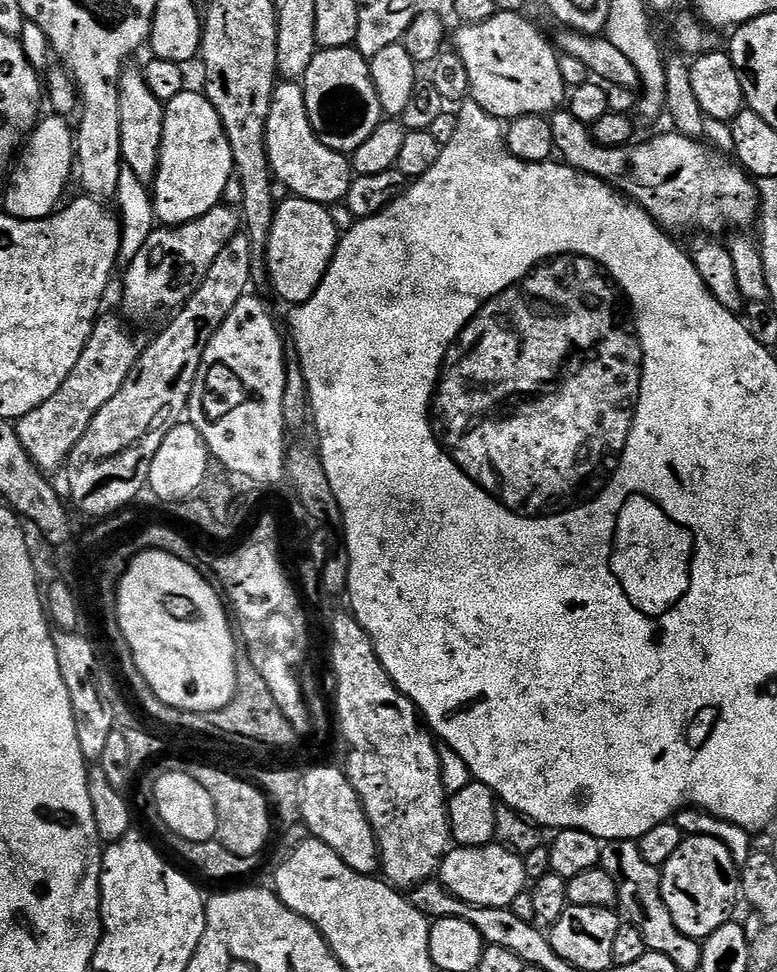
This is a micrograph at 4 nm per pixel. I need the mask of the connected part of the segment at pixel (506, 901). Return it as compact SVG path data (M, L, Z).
M499 842L477 848L453 847L440 863L438 880L463 903L474 907L495 908L511 908L514 898L518 898L518 894L522 894L529 883L523 856L518 852L511 852Z

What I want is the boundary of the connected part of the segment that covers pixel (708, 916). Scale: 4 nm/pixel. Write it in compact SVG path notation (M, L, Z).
M685 835L682 846L674 850L673 857L663 865L660 875L663 901L682 934L703 940L718 927L733 921L741 893L739 869L731 850L718 837Z

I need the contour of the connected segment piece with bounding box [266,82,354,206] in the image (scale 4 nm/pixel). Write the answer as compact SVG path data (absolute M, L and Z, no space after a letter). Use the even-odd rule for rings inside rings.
M300 82L277 83L272 95L270 114L266 122L266 146L272 175L289 188L293 197L315 204L333 206L345 199L352 185L354 173L349 157L342 152L322 146L314 134L308 117L304 86Z

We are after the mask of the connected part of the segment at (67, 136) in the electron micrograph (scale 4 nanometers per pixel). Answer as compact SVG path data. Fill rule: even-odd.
M48 114L32 129L32 135L28 137L14 164L14 171L7 181L8 189L4 192L3 211L10 216L16 216L19 220L41 220L43 216L51 216L61 207L65 199L64 191L68 188L68 179L74 176L74 161L76 158L76 141L74 139L73 125L59 114Z

